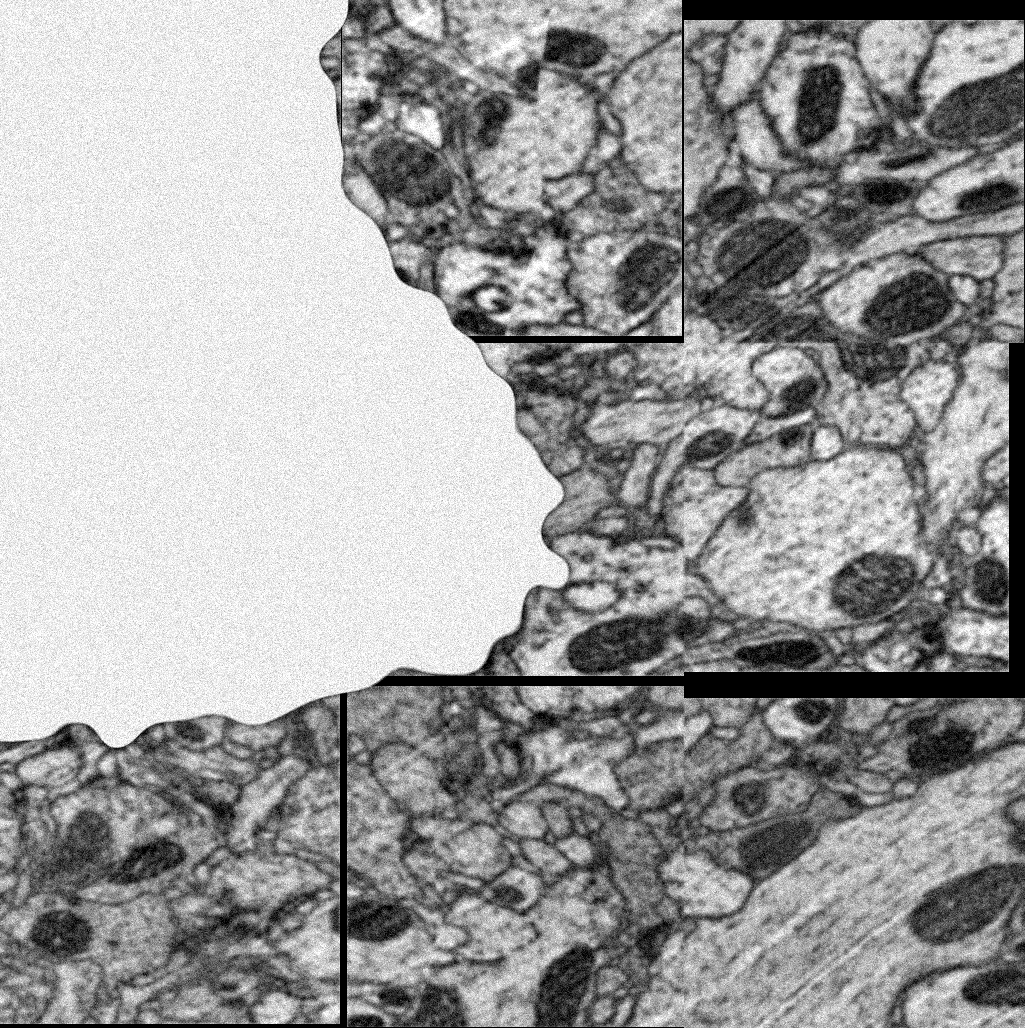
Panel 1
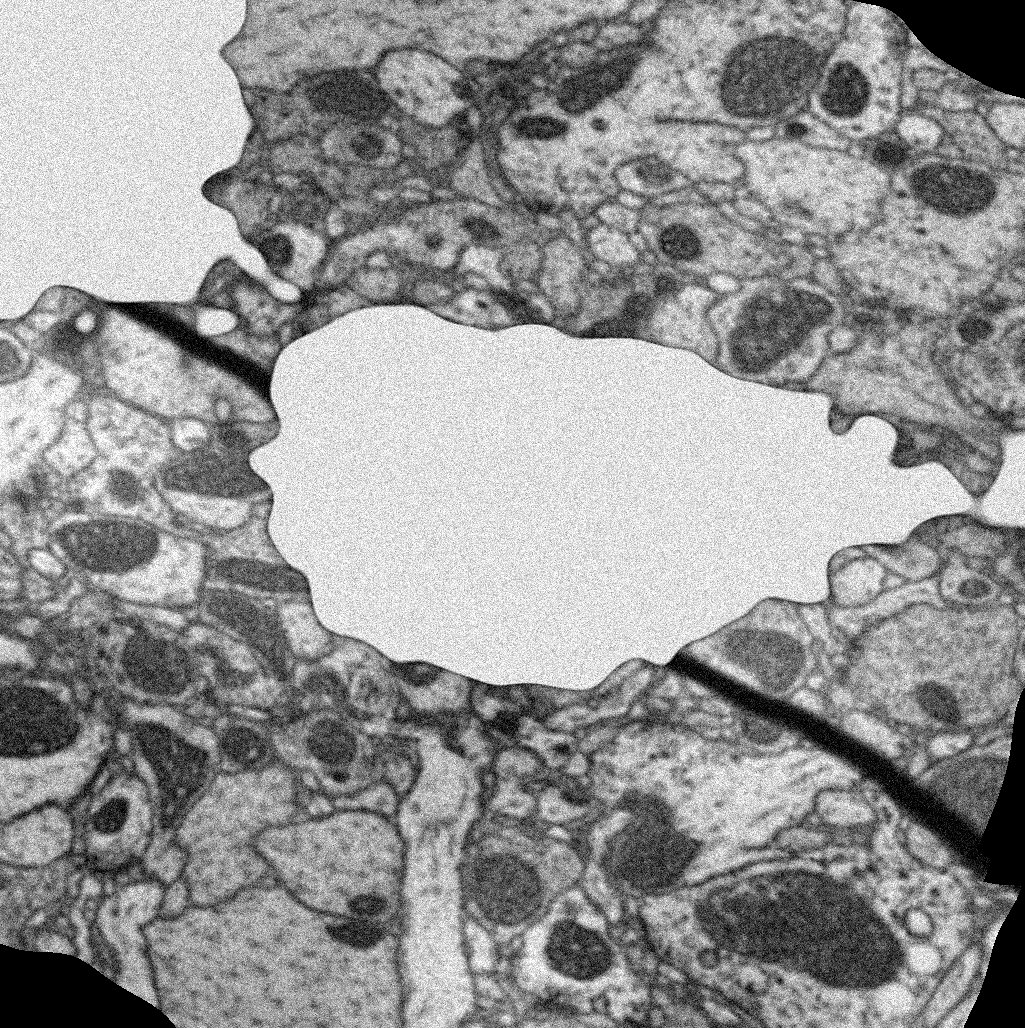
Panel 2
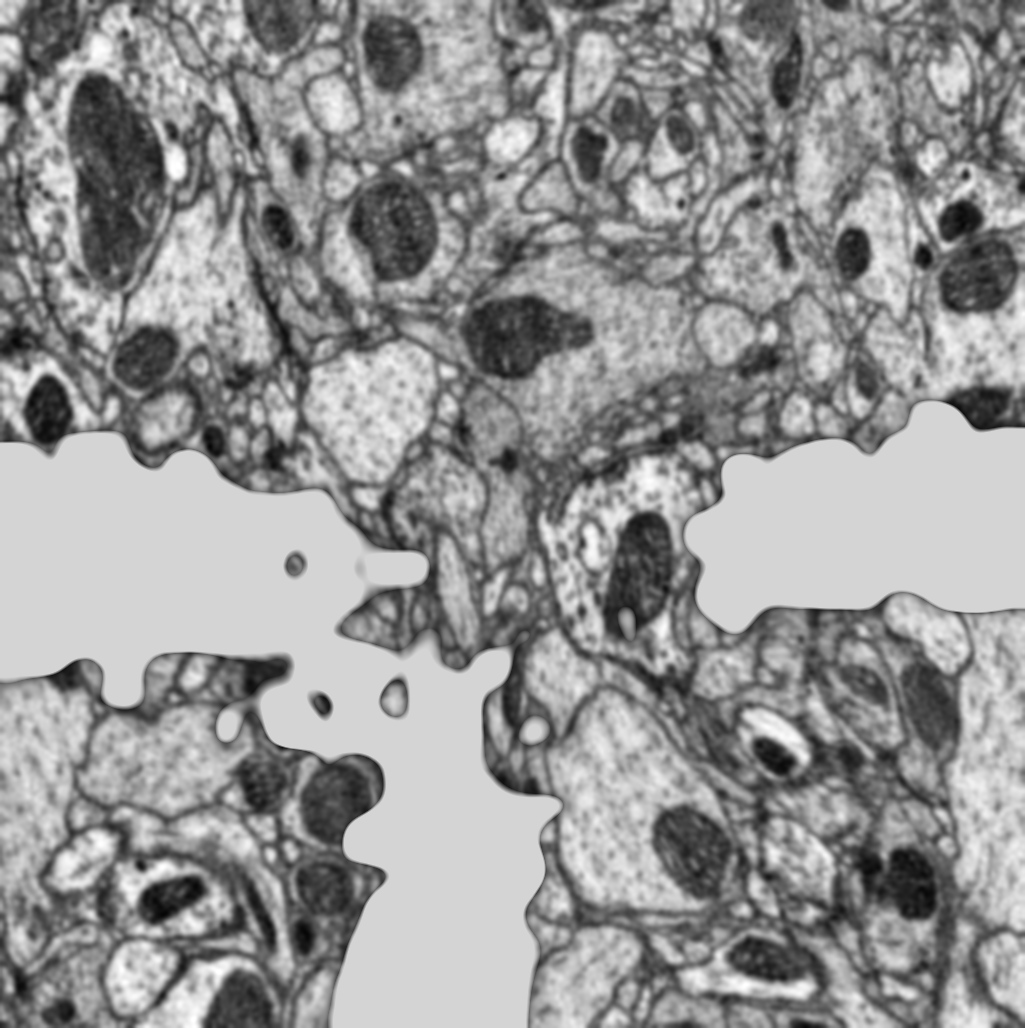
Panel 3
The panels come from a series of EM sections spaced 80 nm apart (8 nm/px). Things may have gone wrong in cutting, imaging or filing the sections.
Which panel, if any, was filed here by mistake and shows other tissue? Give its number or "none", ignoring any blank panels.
none

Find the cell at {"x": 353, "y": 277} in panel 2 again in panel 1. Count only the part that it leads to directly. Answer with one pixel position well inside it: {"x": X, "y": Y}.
{"x": 673, "y": 693}

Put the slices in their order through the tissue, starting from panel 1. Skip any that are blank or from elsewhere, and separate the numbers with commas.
1, 3, 2

